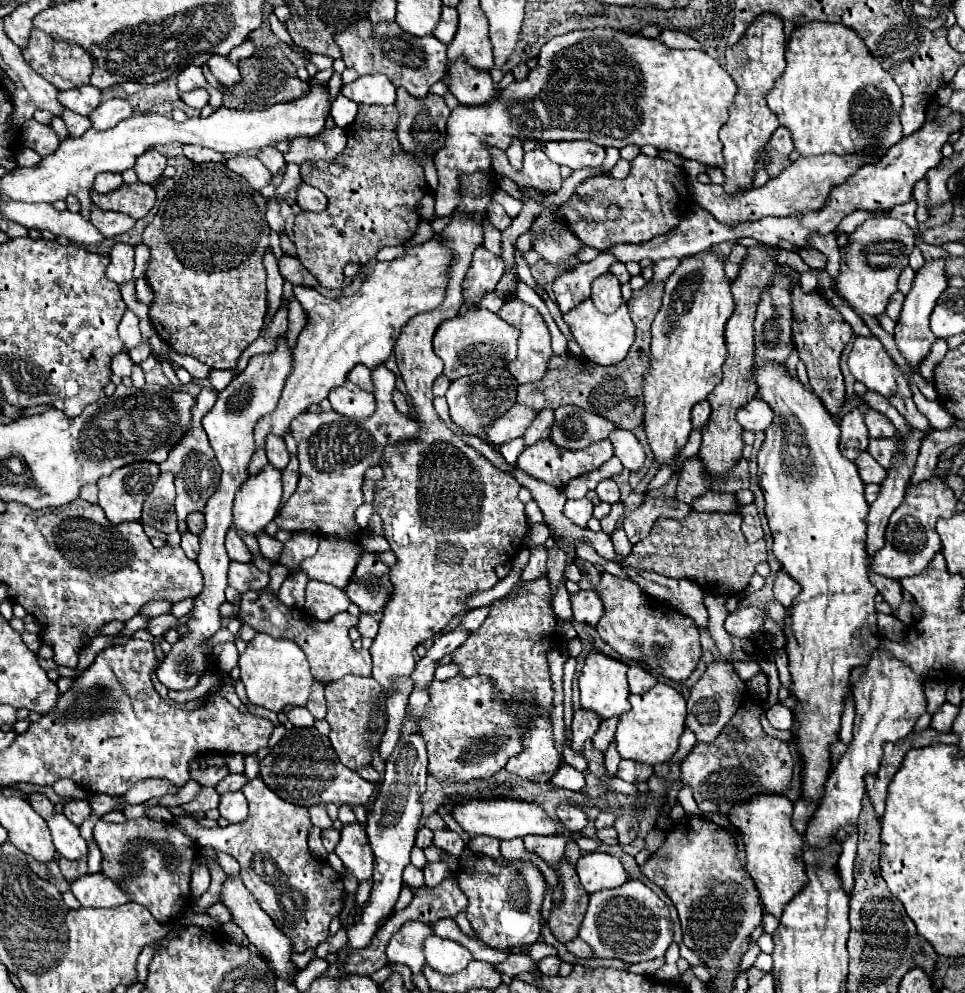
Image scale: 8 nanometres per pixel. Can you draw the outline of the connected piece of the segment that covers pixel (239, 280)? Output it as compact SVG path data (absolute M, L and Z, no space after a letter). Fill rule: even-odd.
M202 162L202 164L188 164L188 166L178 166L176 174L172 178L164 180L166 184L166 194L158 206L158 212L154 216L154 220L146 226L144 234L142 234L142 242L152 250L152 260L146 272L146 280L154 292L154 300L150 304L150 320L152 326L156 330L156 334L170 344L176 352L180 354L188 354L194 356L196 360L208 364L210 368L236 368L236 362L240 358L240 354L244 352L246 346L250 346L262 330L264 324L264 314L266 314L266 270L262 264L262 258L266 254L266 250L270 248L270 226L266 222L266 204L268 200L254 188L250 188L250 184L234 174L232 170L228 170L228 166L224 162Z

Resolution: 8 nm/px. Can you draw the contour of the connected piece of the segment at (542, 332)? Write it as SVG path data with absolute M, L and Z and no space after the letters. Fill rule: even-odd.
M510 298L498 310L498 316L502 316L502 320L506 320L508 324L512 324L520 330L518 356L514 362L508 364L508 370L512 372L512 376L518 380L518 384L542 380L546 370L548 370L548 360L552 358L552 348L550 348L550 332L548 332L548 326L544 324L544 318L540 316L540 312L534 306L522 302L520 298Z

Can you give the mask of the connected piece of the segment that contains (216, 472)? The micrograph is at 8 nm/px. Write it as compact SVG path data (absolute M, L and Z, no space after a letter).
M204 388L198 394L198 402L192 408L192 428L190 432L172 448L172 452L168 454L166 462L162 462L158 468L160 472L172 472L174 474L174 484L176 484L176 498L174 498L174 506L176 506L176 516L178 520L186 520L188 514L192 512L202 512L206 506L206 498L212 496L212 492L216 492L216 478L220 482L220 464L208 444L208 436L200 424L202 416L214 406L218 392Z

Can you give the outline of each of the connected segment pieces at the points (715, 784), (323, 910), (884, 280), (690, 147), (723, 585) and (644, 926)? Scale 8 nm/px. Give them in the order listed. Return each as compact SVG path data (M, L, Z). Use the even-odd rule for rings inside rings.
M752 702L750 706L740 706L736 710L736 714L732 716L732 720L728 722L728 726L720 732L720 736L712 742L712 744L696 744L692 748L692 752L684 758L682 762L682 780L684 784L690 784L694 790L694 800L700 808L702 814L708 812L718 812L718 814L728 814L736 804L744 804L760 794L786 794L786 790L790 788L792 782L792 774L794 774L794 758L792 752L788 748L786 742L778 740L778 738L770 738L760 724L760 716L762 716L764 708L758 702ZM736 728L736 732L740 732L740 740L730 738L730 732Z
M250 780L242 794L248 800L250 814L244 824L230 824L226 828L200 828L196 818L182 816L174 824L200 846L212 846L234 856L240 864L240 878L254 894L260 908L274 920L274 924L292 936L296 952L316 948L330 932L330 920L342 910L344 888L340 876L328 868L324 860L312 856L308 848L308 832L312 828L310 812L304 806L294 806L280 800L262 780Z
M892 216L870 218L852 234L858 234L858 238L852 238L852 242L842 250L840 272L836 278L838 294L856 310L856 314L880 316L888 306L888 298L898 290L898 274L908 266L908 254L914 248L916 234L906 222Z
M594 28L568 32L548 40L538 54L538 64L522 82L512 82L500 90L496 100L484 108L458 106L448 118L446 144L436 152L438 190L434 212L452 212L458 196L458 174L492 170L492 156L484 144L506 150L512 138L520 140L590 140L600 146L622 148L624 144L652 144L658 150L674 152L682 158L706 166L724 164L718 130L728 120L728 110L738 92L732 76L702 50L670 50L660 40L628 34L614 28Z
M690 512L684 520L660 518L652 532L634 544L630 556L622 560L626 568L648 570L664 574L668 578L694 580L706 594L728 594L742 592L748 584L756 566L766 562L766 540L748 542L740 530L742 516L734 512Z
M630 880L612 892L590 894L578 936L592 948L594 958L620 958L628 964L638 964L664 956L672 944L674 930L666 904L644 882Z

